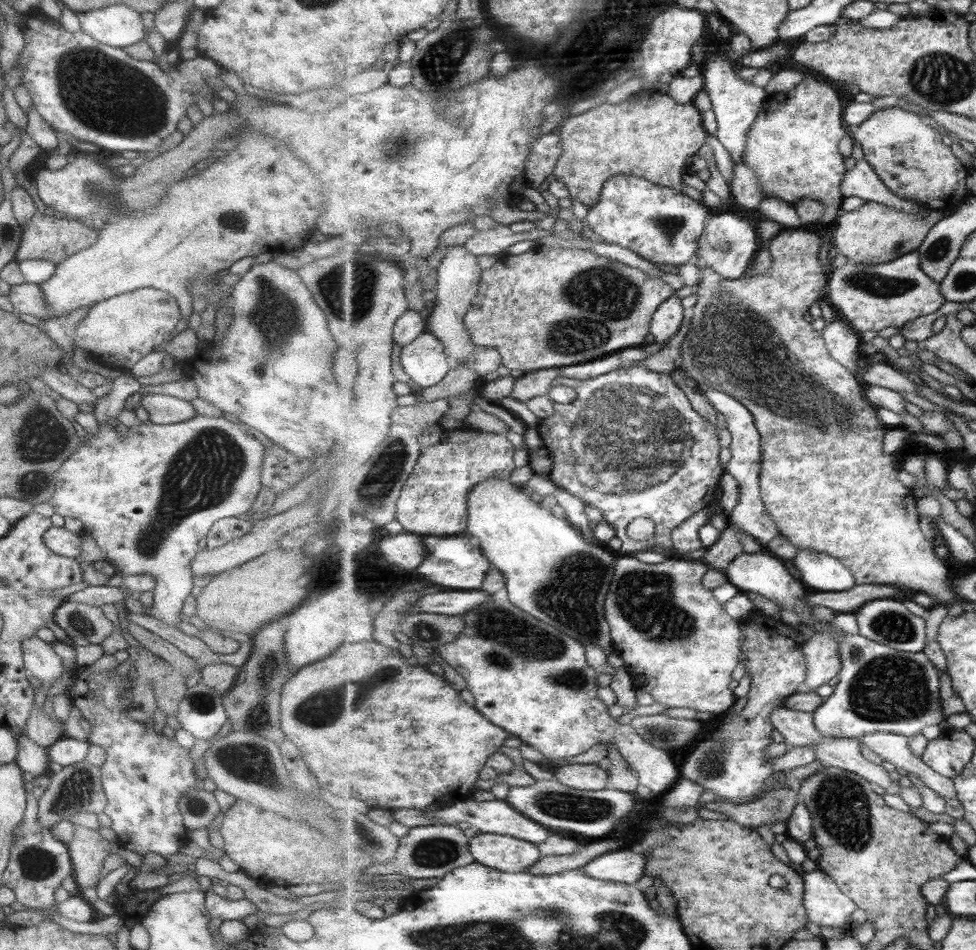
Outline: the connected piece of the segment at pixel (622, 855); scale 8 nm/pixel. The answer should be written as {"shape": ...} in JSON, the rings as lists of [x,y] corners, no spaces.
{"shape":[[[630,847],[602,854],[586,864],[582,871],[597,880],[635,885],[644,877],[647,859],[643,852]]]}

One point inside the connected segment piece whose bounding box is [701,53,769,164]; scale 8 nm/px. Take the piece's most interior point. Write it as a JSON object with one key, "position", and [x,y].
{"position":[737,104]}

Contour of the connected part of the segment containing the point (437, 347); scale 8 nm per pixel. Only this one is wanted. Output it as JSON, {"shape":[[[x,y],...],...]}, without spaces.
{"shape":[[[431,332],[420,334],[401,348],[402,370],[424,389],[438,385],[451,370],[444,344]]]}

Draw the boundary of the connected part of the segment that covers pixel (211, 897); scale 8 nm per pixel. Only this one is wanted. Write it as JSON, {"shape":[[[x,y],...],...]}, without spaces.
{"shape":[[[204,890],[205,910],[210,914],[210,918],[220,918],[223,920],[241,920],[247,914],[255,914],[255,905],[250,900],[226,899],[215,895],[212,890]]]}

